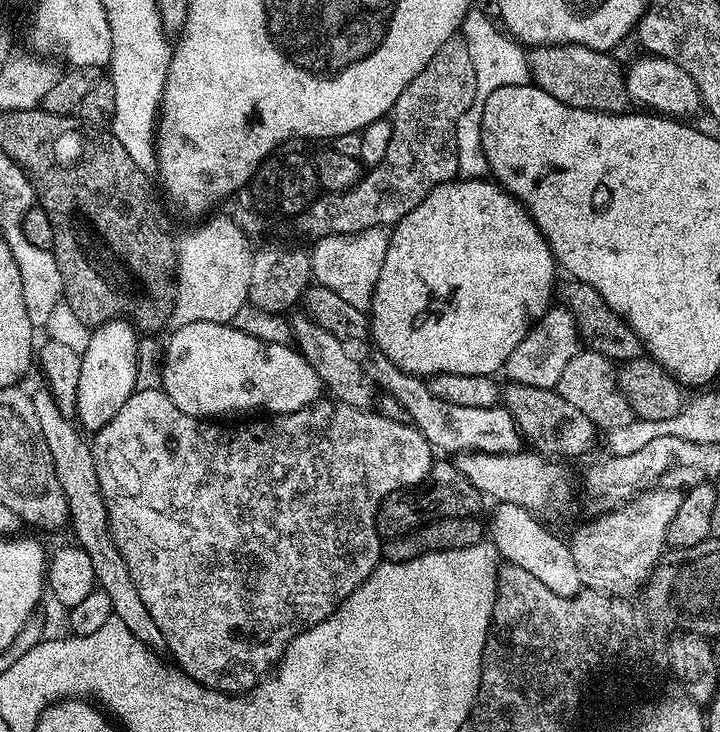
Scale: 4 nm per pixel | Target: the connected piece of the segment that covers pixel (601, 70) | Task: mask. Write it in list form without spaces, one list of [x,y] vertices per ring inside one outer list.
[[[541,44],[527,53],[528,71],[531,83],[546,90],[550,98],[558,98],[558,102],[566,102],[566,106],[574,106],[591,112],[609,112],[615,116],[625,115],[626,93],[624,91],[622,64],[615,60],[615,55],[599,52],[581,44]]]

